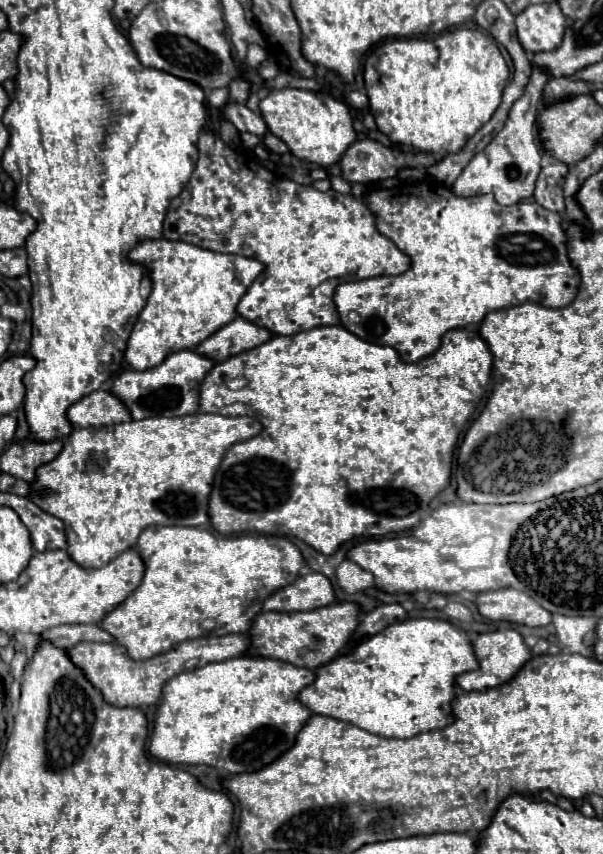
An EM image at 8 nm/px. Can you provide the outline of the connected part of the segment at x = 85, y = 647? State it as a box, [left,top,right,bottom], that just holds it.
[67,634,249,706]

